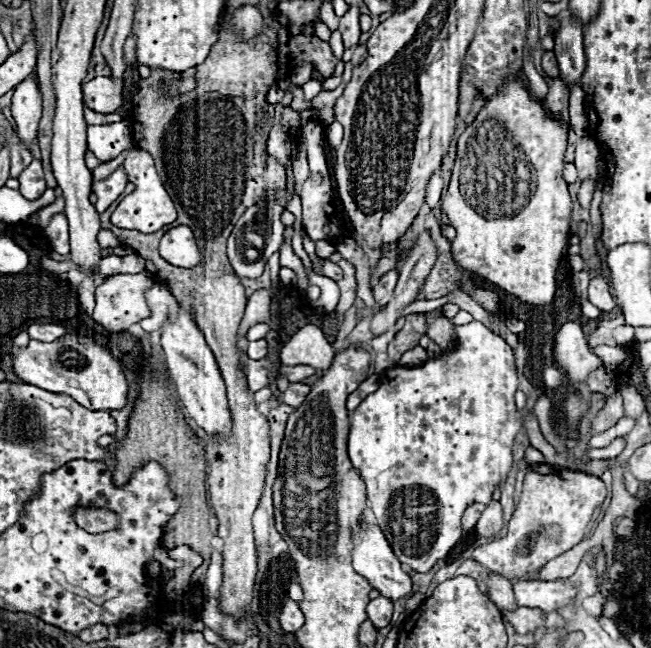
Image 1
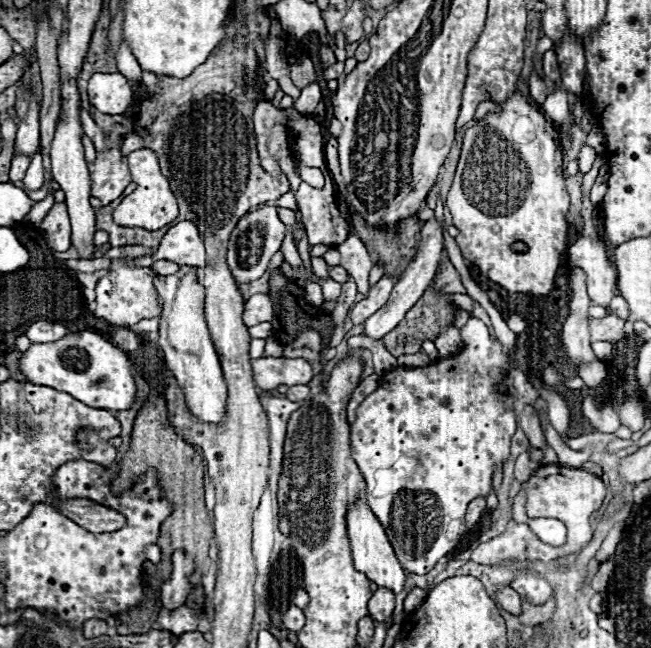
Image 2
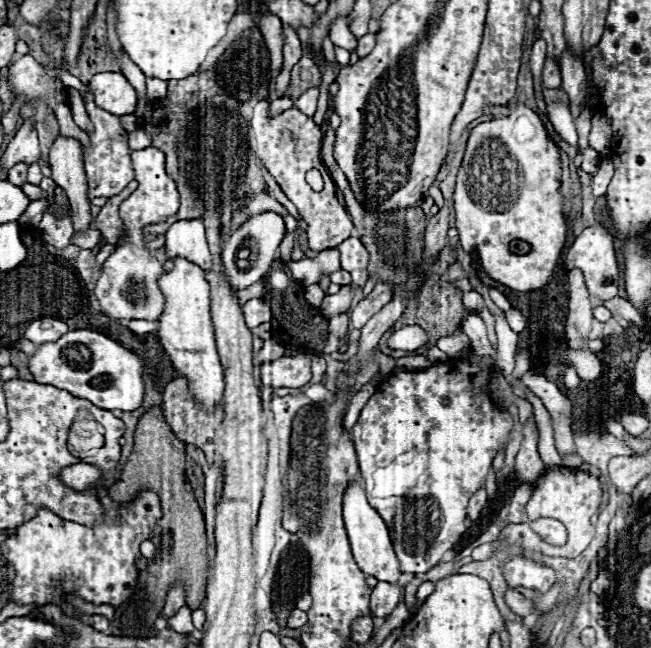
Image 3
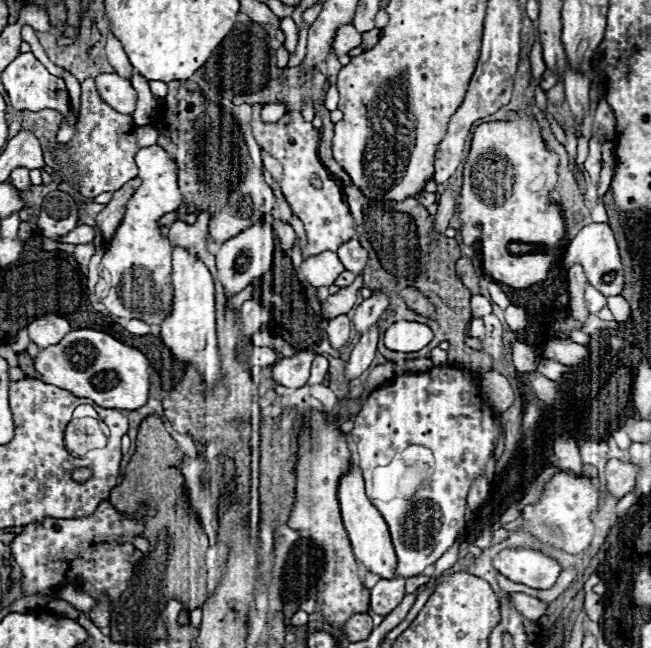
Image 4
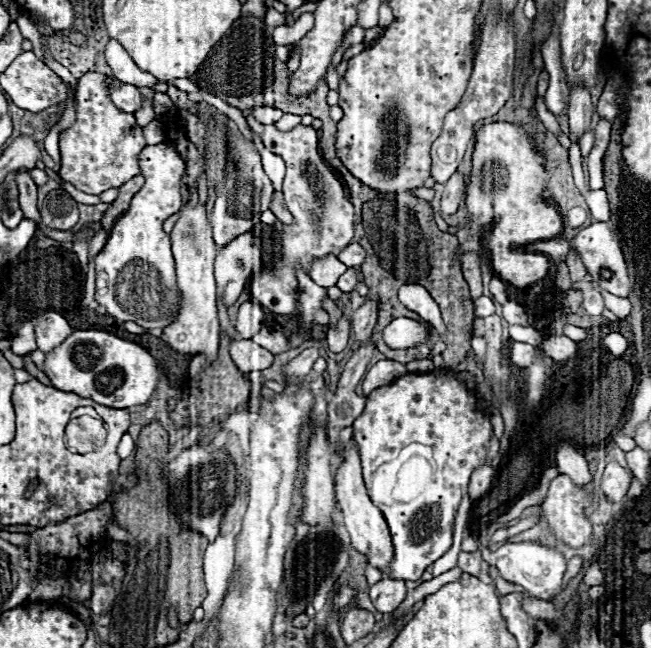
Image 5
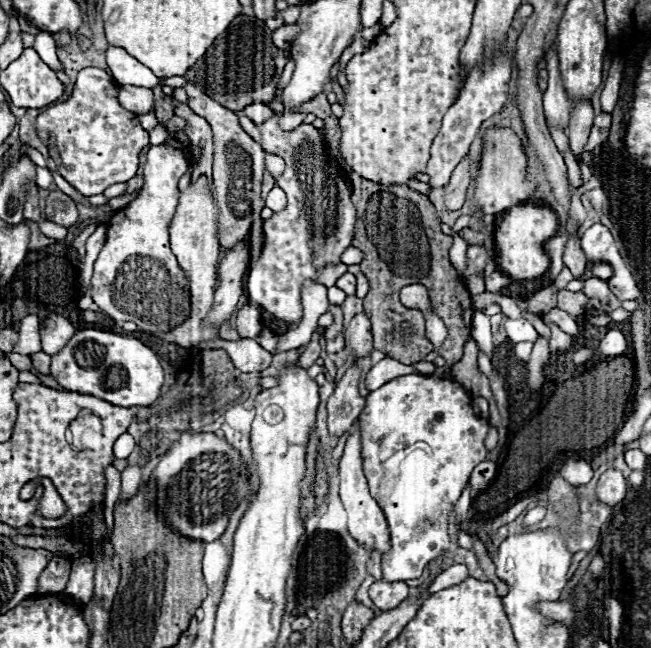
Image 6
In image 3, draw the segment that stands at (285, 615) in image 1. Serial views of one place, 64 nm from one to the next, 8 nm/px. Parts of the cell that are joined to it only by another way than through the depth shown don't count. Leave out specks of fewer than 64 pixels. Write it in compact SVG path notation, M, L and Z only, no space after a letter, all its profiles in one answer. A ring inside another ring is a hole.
M294 608L292 612L290 612L290 616L288 616L288 628L302 628L304 624L306 624L306 612L302 612L302 610L298 610L298 608Z

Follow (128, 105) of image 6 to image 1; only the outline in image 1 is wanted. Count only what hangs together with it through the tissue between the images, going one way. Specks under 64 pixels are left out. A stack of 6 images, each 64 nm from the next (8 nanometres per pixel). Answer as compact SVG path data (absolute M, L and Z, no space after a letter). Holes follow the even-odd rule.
M96 76L82 87L86 108L110 114L124 102L124 82L114 82L110 76Z

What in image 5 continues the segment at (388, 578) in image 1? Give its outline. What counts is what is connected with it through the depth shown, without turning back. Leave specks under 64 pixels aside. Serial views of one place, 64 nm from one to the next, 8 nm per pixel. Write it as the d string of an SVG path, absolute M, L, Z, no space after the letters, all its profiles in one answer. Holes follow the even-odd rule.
M356 448L346 450L346 460L342 462L342 466L336 472L336 500L338 500L338 504L340 504L340 508L344 512L344 524L346 524L346 530L350 534L352 546L366 556L368 564L372 564L380 572L388 574L390 562L394 560L394 548L392 548L390 530L388 530L388 524L386 524L384 516L380 514L380 510L372 504L372 500L366 494L364 480L362 480L360 458L358 458Z

